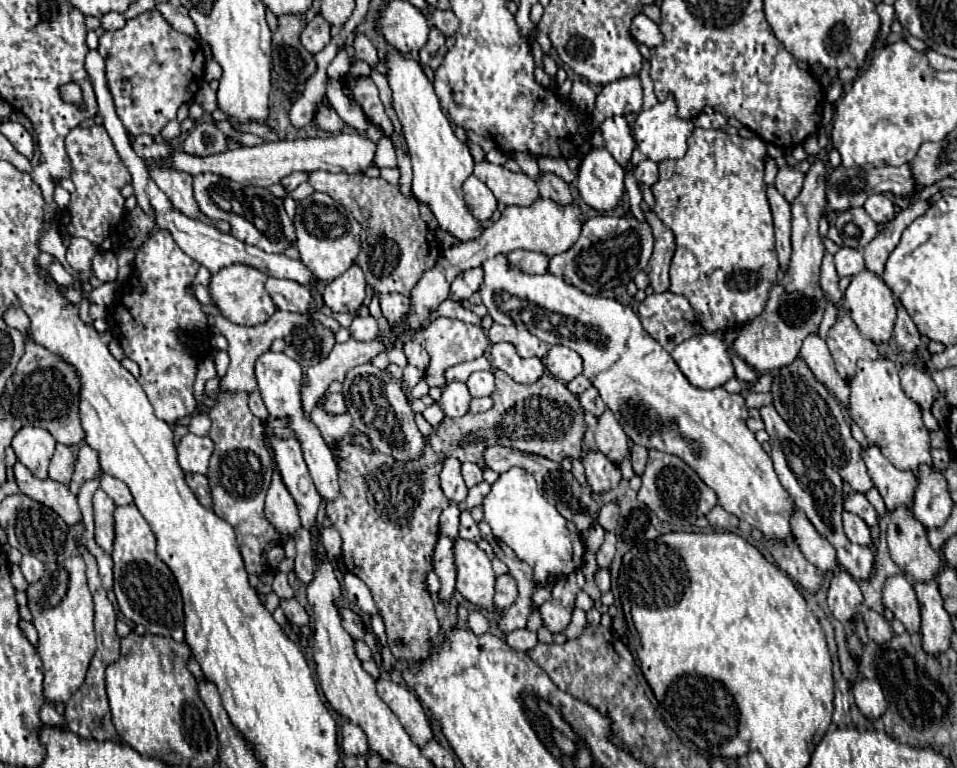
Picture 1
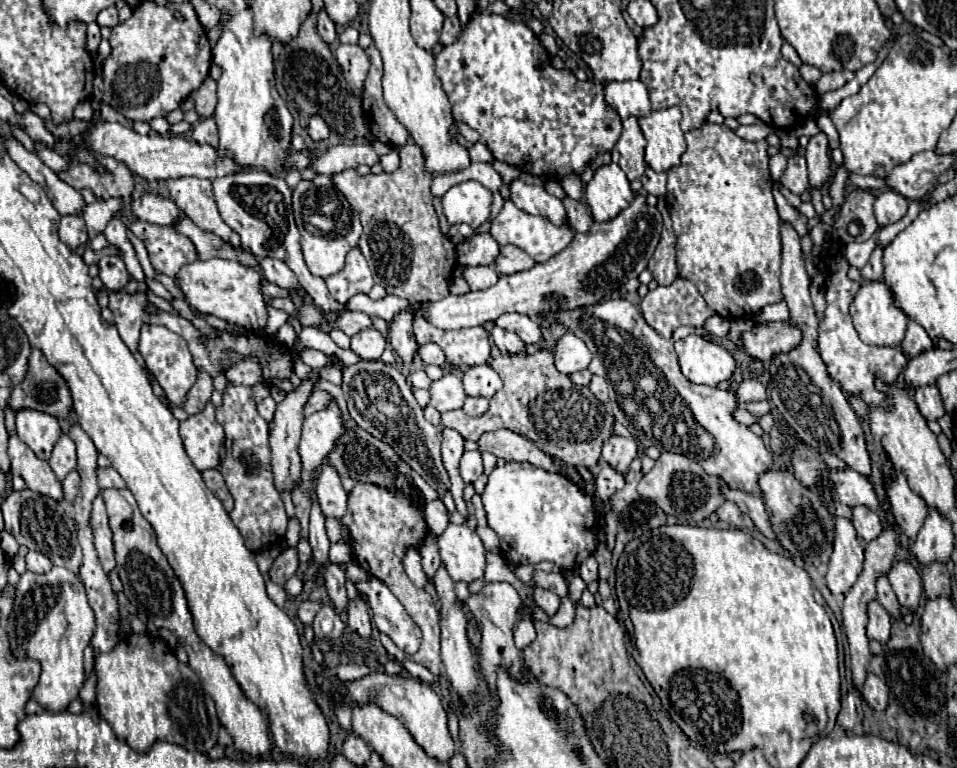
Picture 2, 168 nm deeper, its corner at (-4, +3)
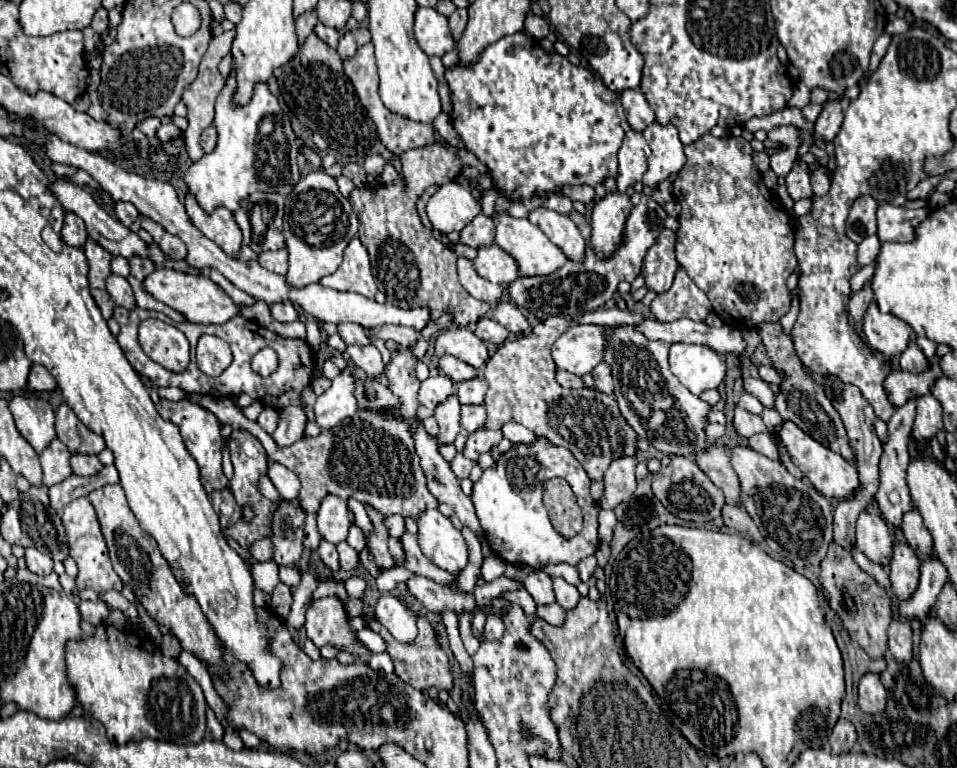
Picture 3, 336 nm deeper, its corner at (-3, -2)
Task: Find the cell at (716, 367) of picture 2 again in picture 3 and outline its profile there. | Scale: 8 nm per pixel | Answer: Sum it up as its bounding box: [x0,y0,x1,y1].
[669,343,727,395]

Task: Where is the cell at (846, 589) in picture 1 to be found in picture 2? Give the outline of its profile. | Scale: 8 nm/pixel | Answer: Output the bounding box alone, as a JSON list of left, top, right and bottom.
[826,518,864,596]

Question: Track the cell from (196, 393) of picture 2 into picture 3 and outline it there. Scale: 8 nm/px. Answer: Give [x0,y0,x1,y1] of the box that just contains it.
[187,349,439,517]

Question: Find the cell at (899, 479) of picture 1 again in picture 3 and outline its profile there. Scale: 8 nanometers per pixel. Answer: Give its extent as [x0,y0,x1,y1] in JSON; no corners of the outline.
[901,509,935,561]

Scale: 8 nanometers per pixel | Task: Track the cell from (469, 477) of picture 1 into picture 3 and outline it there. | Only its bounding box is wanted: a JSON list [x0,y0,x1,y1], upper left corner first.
[449,453,473,479]

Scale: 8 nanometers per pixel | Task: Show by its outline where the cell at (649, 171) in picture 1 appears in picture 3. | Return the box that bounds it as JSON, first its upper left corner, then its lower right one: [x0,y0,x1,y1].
[651,181,673,205]

